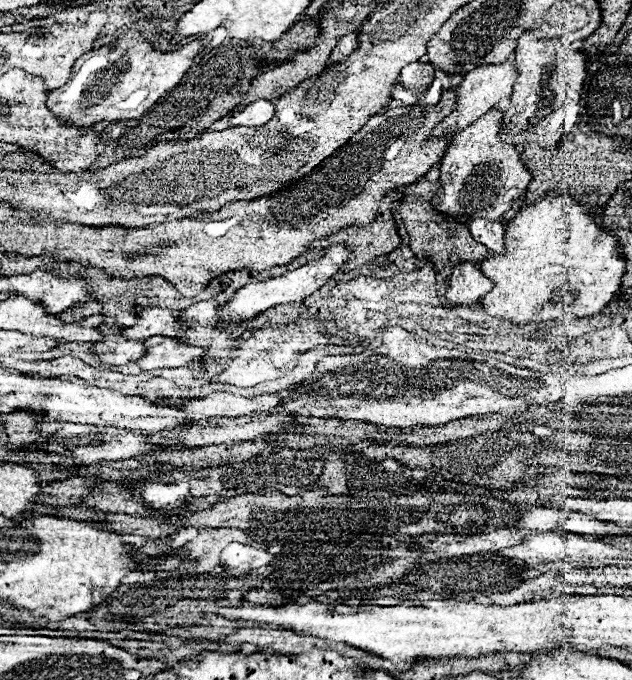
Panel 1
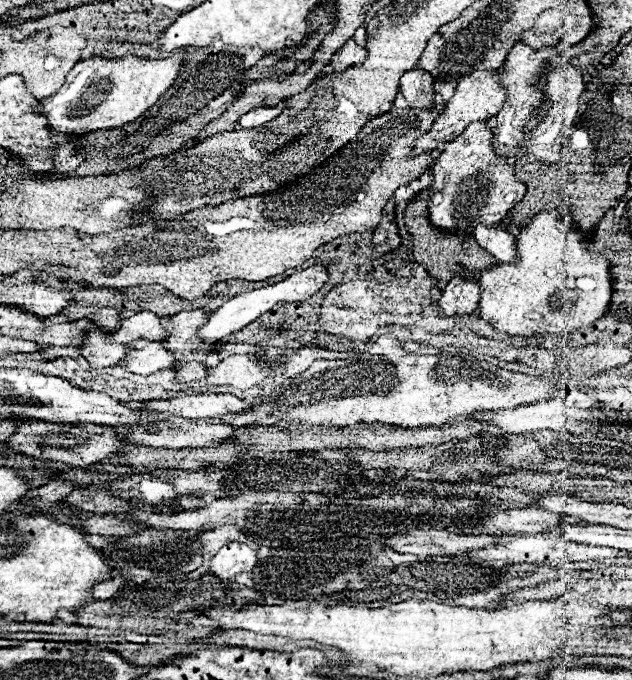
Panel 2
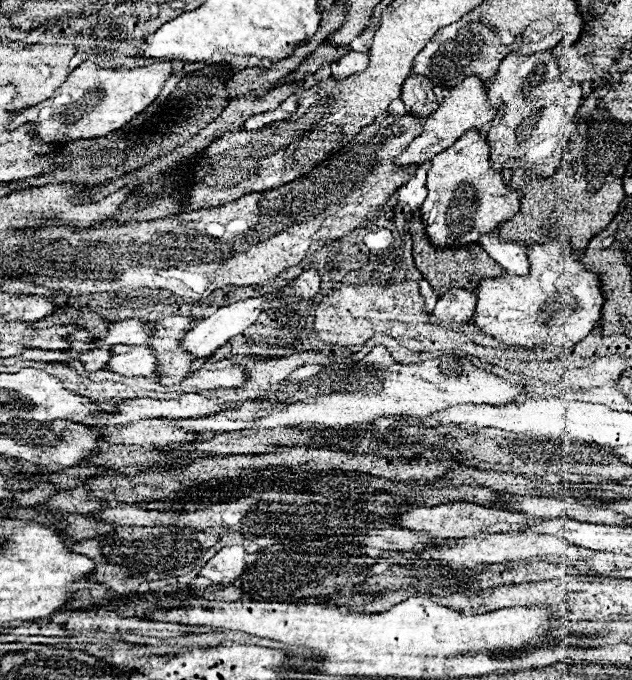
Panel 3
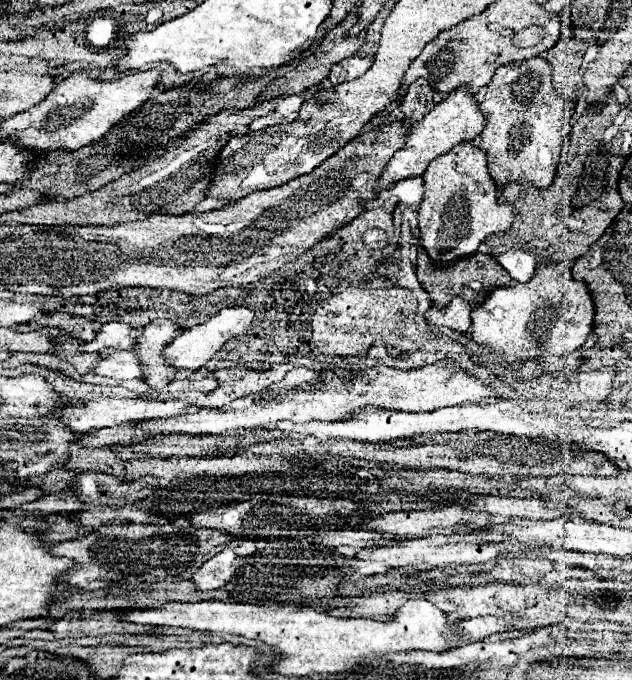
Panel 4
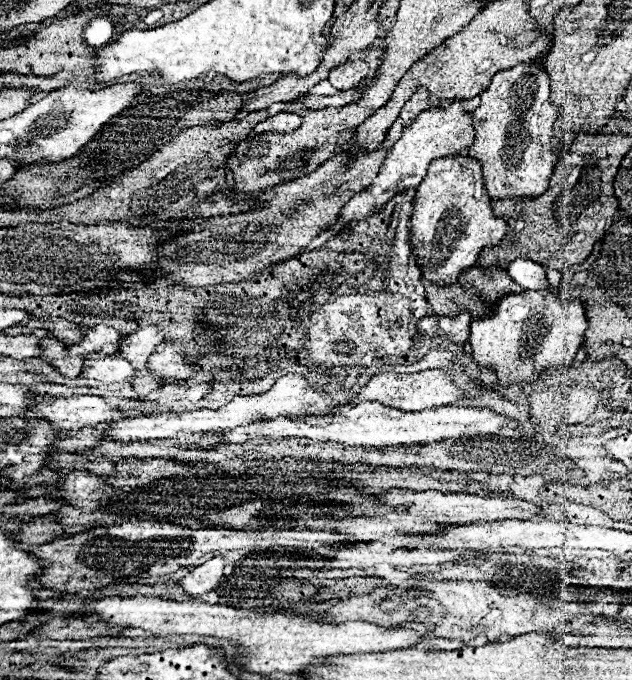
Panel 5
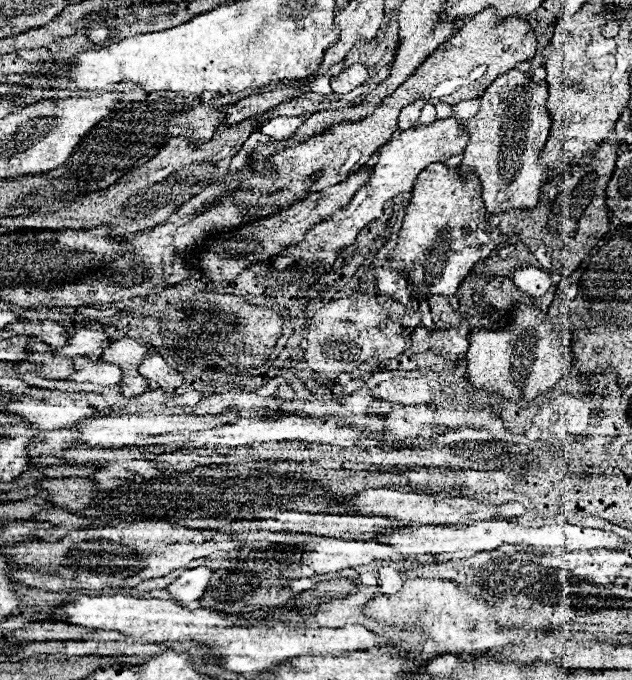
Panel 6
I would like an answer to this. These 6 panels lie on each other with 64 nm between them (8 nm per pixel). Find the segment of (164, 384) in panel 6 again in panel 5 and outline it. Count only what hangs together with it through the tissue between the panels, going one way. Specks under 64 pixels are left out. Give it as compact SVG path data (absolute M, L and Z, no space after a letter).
M163 343L150 356L150 370L160 374L167 384L180 384L191 378L199 370L197 365L185 363L185 348L182 343Z

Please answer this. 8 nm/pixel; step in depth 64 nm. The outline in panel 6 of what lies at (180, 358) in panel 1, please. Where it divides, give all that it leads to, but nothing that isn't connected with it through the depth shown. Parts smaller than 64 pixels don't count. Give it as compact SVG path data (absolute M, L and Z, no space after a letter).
M76 358L76 372L68 378L74 382L94 382L100 386L114 386L122 380L122 368L102 360Z

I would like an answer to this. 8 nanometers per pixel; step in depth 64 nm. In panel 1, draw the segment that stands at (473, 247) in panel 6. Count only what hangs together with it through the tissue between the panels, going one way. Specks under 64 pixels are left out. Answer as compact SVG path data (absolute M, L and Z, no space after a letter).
M490 110L482 118L474 120L468 128L454 134L444 158L440 160L440 184L442 194L434 200L434 206L448 216L472 216L498 220L514 202L526 192L532 174L520 158L516 146L500 140L502 110Z

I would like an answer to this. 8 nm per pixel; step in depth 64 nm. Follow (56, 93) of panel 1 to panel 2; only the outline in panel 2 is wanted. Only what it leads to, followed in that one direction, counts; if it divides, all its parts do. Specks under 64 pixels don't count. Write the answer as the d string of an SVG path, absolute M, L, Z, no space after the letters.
M128 50L122 58L84 58L68 72L66 84L52 96L42 100L40 112L48 116L48 124L56 132L88 134L96 130L118 128L142 116L160 96L176 82L188 52L174 52L170 58L138 58Z

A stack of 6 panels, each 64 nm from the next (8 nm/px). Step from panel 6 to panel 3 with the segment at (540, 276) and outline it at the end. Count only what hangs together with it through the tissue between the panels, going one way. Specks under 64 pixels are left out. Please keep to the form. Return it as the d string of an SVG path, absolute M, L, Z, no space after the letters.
M486 232L480 234L478 244L506 270L512 274L526 274L528 272L528 260L524 254L524 248L514 242L504 242L498 238L498 232Z

